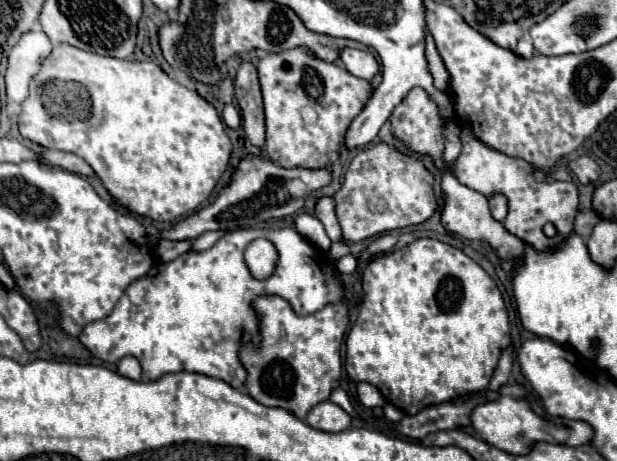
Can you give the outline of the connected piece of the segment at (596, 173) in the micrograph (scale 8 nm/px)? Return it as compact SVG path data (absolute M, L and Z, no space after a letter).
M579 156L577 160L569 162L569 168L571 168L573 174L579 178L581 184L593 184L593 182L597 182L599 176L601 176L599 164L597 164L593 158L589 158L589 156Z

